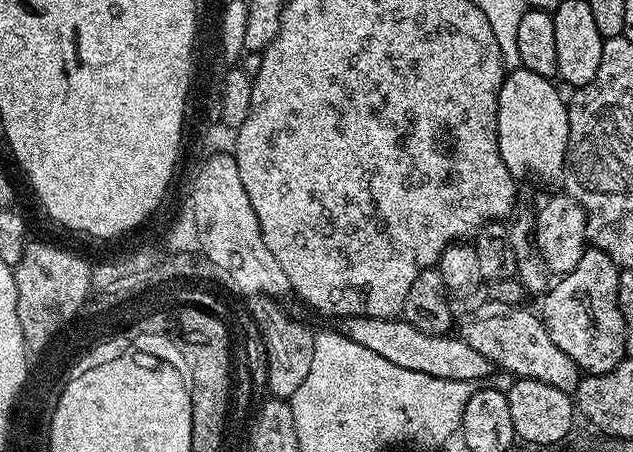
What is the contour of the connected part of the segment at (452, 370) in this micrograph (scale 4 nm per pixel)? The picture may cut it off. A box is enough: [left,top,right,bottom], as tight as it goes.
[338,316,494,382]

